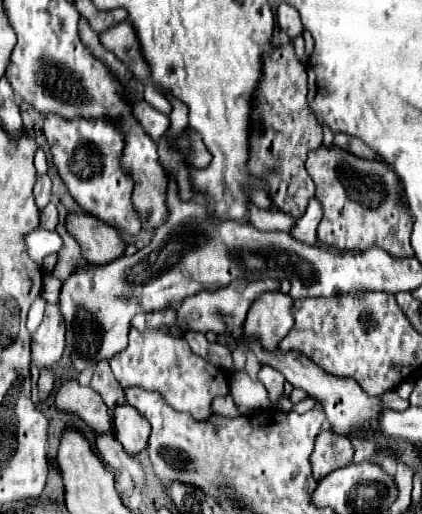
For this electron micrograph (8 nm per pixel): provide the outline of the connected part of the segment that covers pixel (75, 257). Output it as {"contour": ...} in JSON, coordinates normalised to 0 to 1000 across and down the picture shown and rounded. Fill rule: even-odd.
{"contour":[[[137,395],[137,438],[133,438],[133,449],[137,457],[147,457],[147,469],[152,469],[152,481],[147,488],[137,492],[137,512],[128,519],[128,527],[118,535],[137,539],[137,543],[161,543],[180,523],[199,523],[199,516],[209,516],[204,504],[190,500],[190,477],[180,473],[180,465],[156,449],[156,422],[161,422],[161,411],[147,395]]]}

